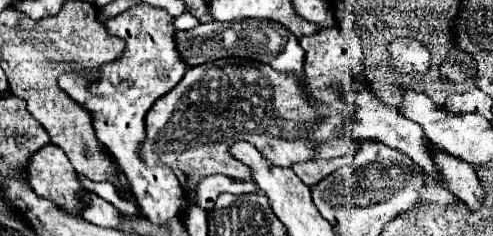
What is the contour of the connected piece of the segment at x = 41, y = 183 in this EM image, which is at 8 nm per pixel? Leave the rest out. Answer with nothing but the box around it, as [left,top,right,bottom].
[26,144,90,216]

